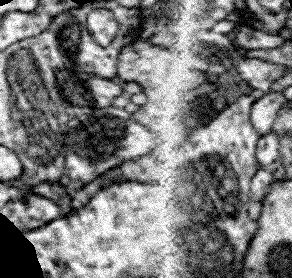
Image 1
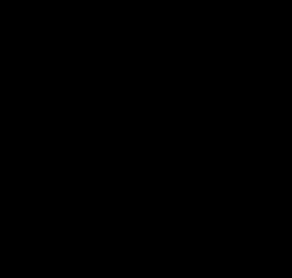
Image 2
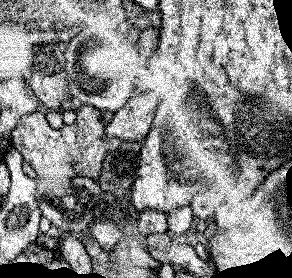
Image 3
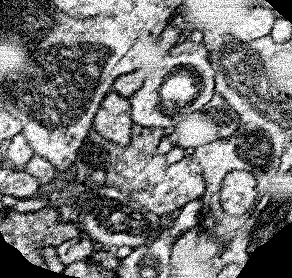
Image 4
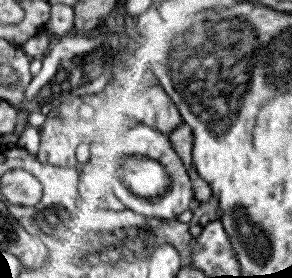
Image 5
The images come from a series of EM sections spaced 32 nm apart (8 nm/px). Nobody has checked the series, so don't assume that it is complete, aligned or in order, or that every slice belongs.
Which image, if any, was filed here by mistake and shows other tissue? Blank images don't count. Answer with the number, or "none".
none

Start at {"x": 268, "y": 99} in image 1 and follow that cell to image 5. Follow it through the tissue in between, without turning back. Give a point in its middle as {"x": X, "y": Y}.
{"x": 151, "y": 22}

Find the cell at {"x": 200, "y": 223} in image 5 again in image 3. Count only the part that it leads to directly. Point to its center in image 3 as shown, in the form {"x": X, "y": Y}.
{"x": 140, "y": 20}

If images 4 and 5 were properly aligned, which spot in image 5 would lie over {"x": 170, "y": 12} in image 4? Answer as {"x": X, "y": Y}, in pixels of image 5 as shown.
{"x": 221, "y": 205}

